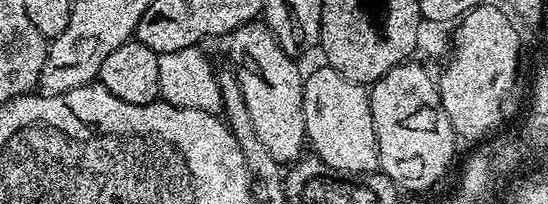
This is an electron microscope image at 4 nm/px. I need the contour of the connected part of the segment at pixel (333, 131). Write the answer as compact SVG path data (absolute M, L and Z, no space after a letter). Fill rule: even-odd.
M320 65L317 71L307 72L304 80L302 113L306 143L330 169L363 177L375 172L380 165L374 117L370 113L369 92L354 81L346 81L332 67Z

